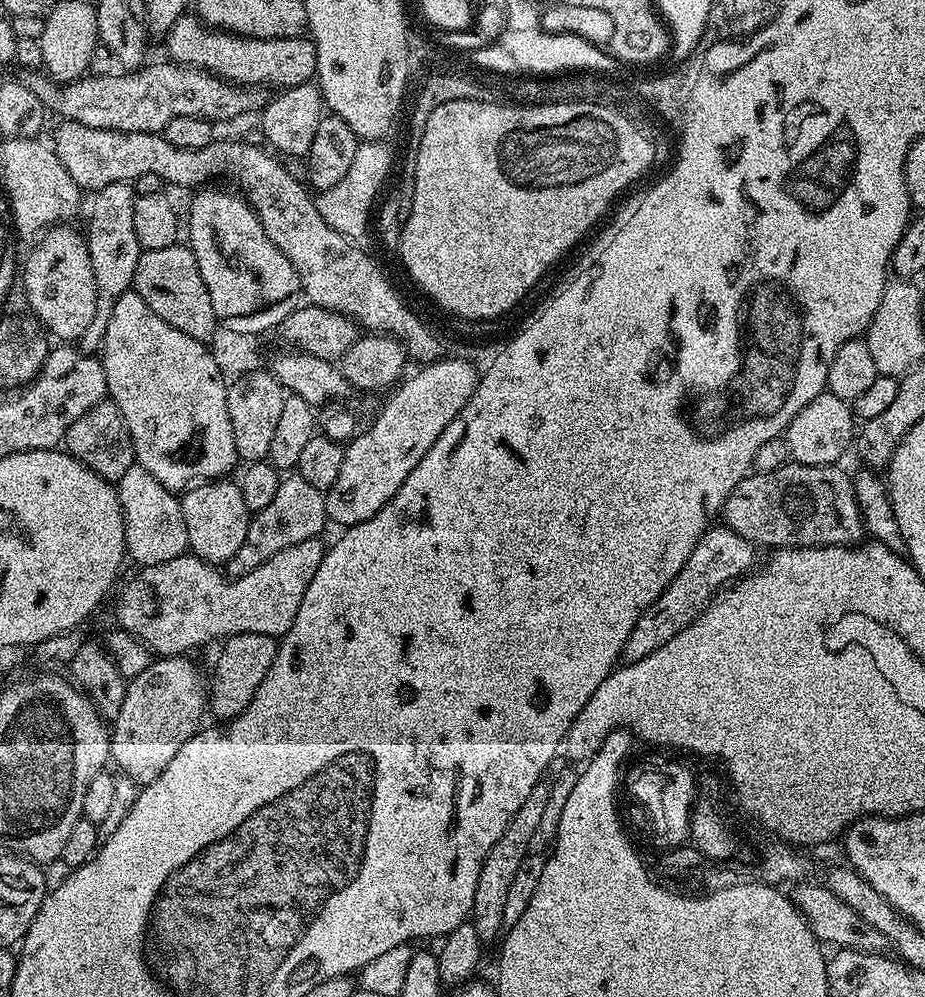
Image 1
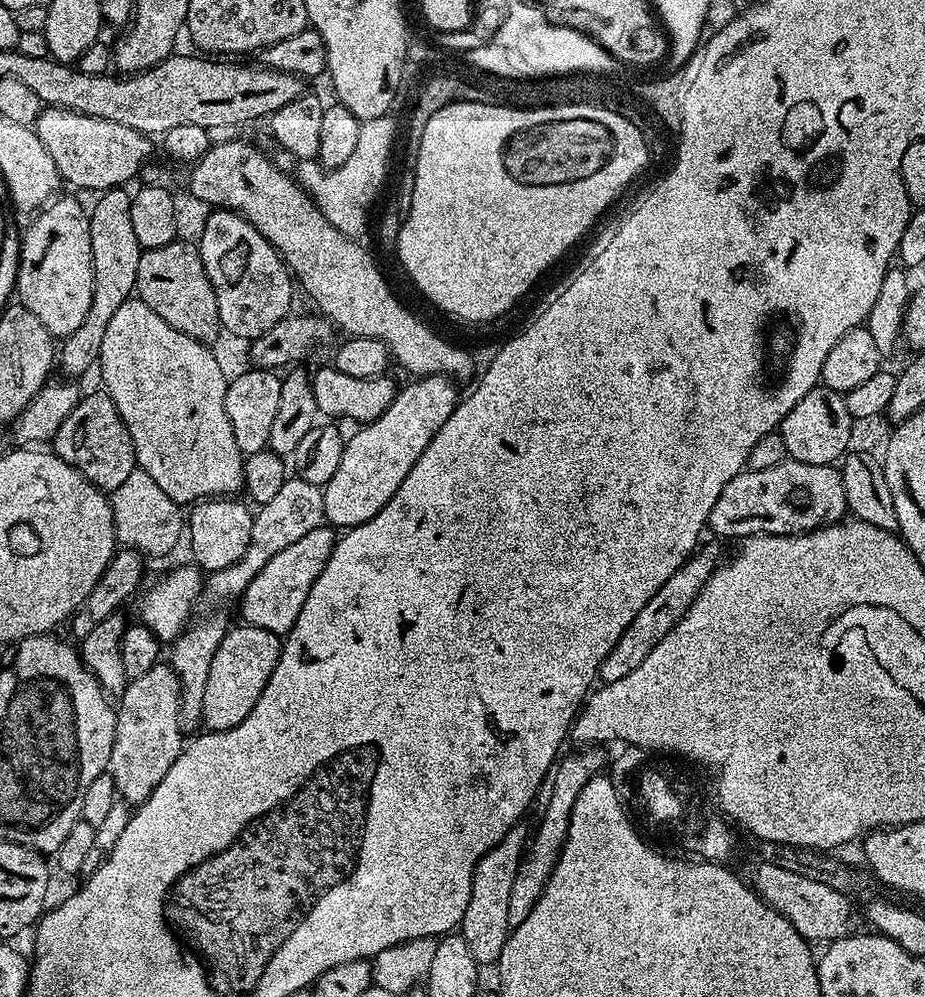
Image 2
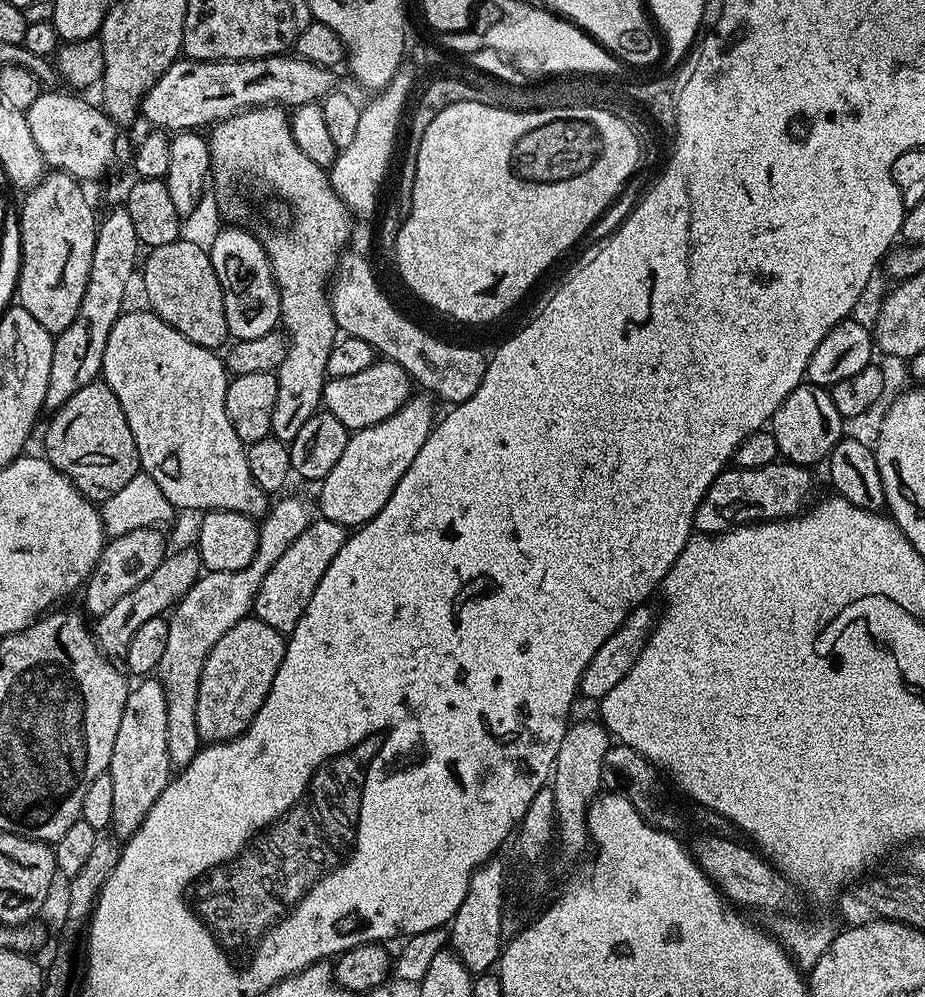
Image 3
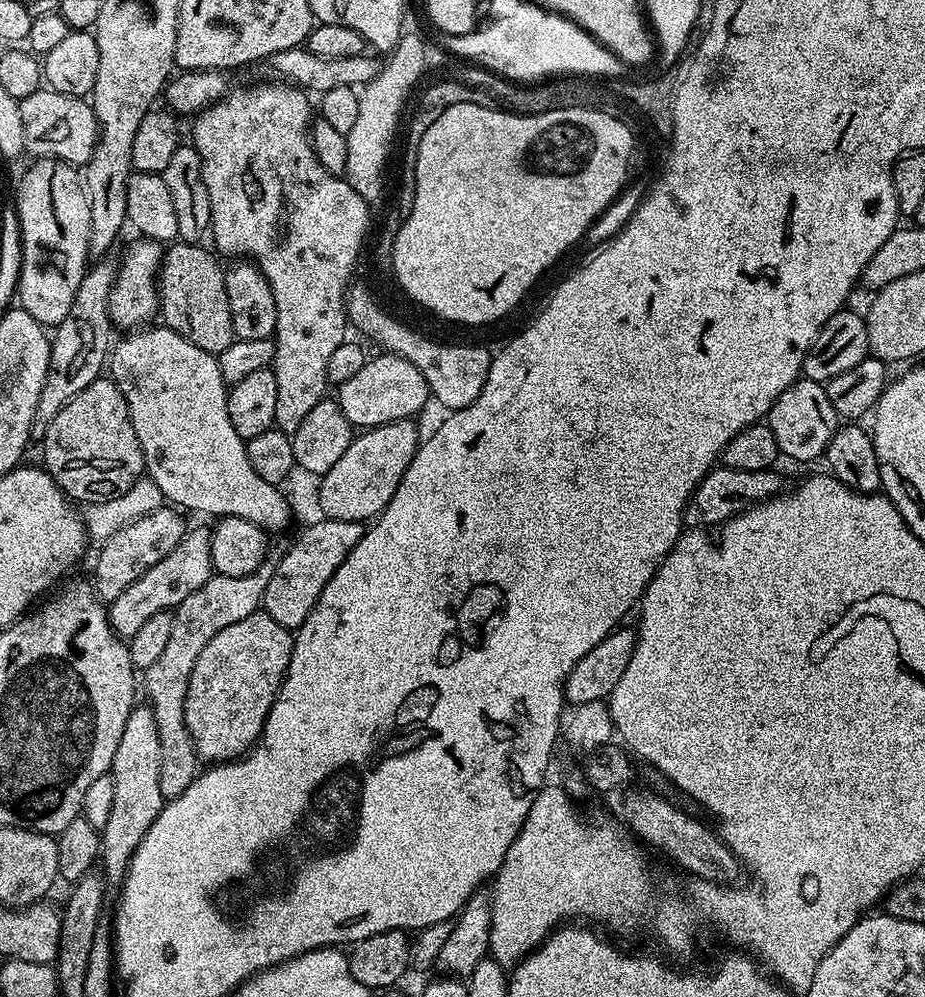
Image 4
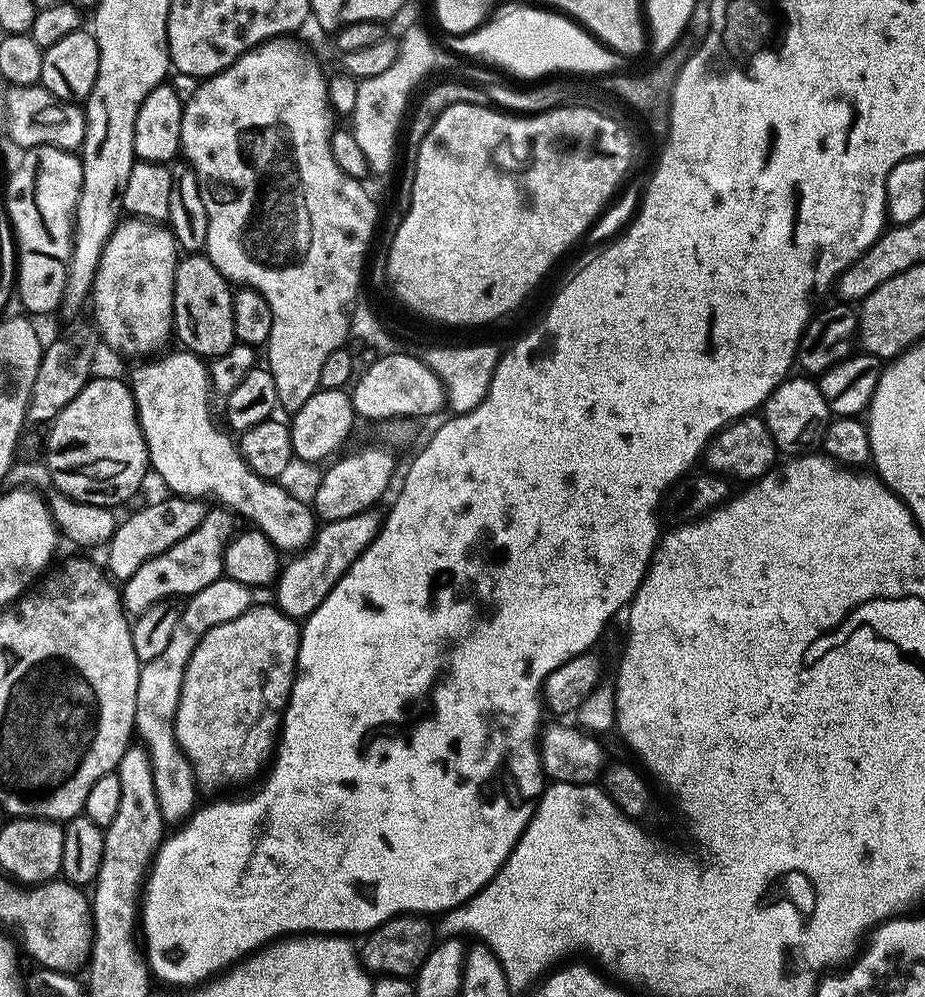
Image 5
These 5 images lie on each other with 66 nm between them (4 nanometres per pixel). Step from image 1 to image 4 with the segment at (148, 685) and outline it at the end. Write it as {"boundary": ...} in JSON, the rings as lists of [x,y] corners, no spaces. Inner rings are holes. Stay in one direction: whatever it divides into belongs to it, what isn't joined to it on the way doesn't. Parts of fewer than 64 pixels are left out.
{"boundary":[[[133,707],[130,718],[126,718],[126,730],[122,730],[118,750],[114,750],[114,762],[110,769],[110,775],[114,778],[114,806],[106,826],[100,832],[102,871],[112,886],[123,881],[142,838],[146,838],[150,826],[154,826],[166,803],[160,785],[162,746],[158,746],[158,726],[151,707],[140,707]]]}

